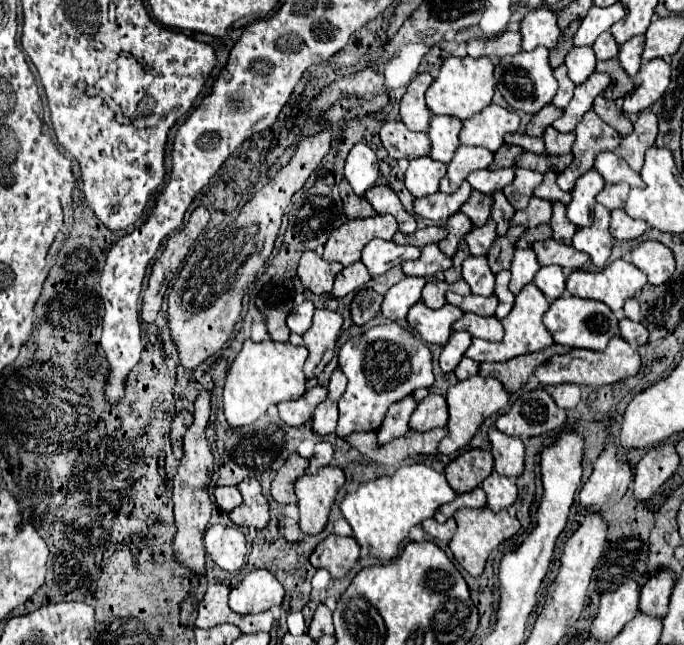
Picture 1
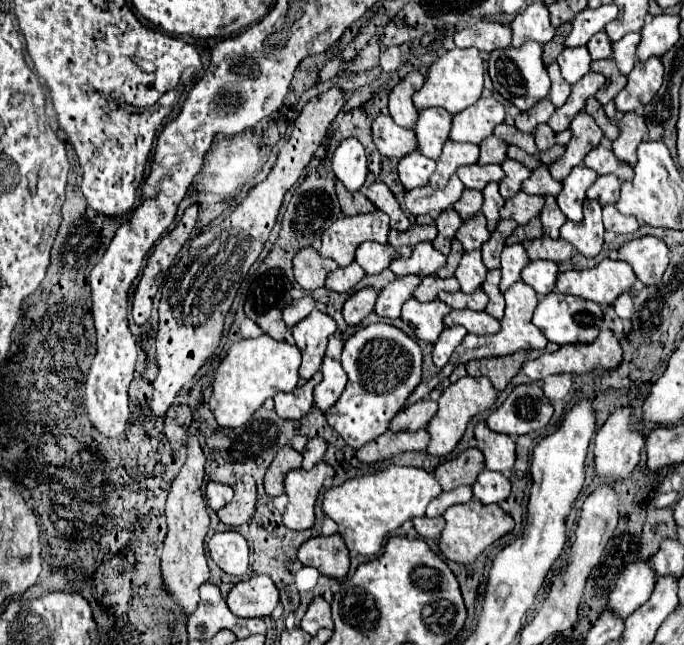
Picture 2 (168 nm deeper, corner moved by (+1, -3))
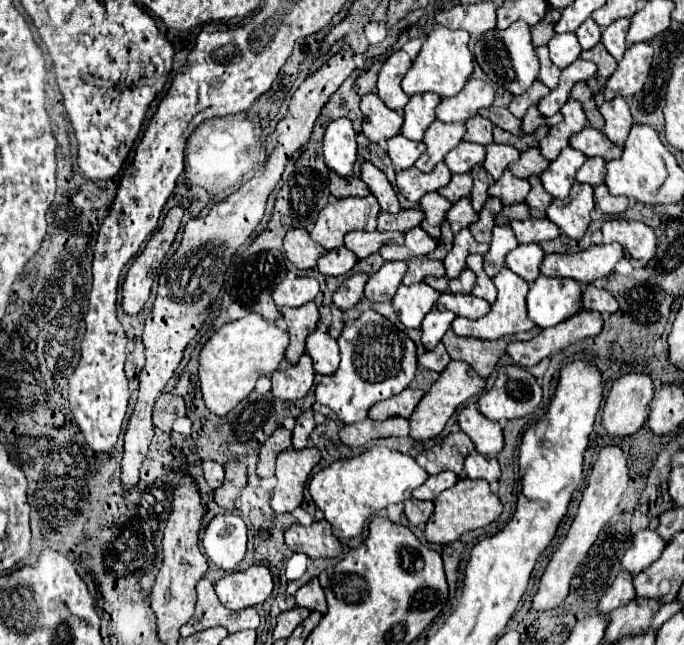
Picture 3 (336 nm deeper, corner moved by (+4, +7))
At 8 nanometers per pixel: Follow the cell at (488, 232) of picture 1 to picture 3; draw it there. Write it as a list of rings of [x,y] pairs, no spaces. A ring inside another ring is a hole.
[[[462,197],[462,201],[456,201],[450,211],[446,213],[446,219],[450,221],[452,225],[452,231],[458,233],[460,229],[468,227],[470,223],[474,223],[478,219],[478,213],[472,209],[472,203],[470,203],[470,197]]]

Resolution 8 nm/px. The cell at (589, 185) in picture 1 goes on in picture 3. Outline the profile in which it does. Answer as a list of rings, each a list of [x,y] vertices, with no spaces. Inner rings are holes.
[[[572,147],[562,149],[562,153],[556,157],[556,161],[552,161],[548,165],[546,173],[540,175],[544,189],[556,199],[566,199],[572,183],[576,181],[574,175],[584,161],[586,161],[584,153],[578,153]]]

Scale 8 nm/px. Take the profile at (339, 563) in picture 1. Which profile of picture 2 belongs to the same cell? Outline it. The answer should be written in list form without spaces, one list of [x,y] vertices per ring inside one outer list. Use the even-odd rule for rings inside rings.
[[[337,533],[329,537],[319,535],[319,537],[305,541],[297,557],[303,565],[311,565],[319,569],[319,573],[325,577],[333,577],[333,579],[347,577],[349,549],[345,547],[345,541]]]

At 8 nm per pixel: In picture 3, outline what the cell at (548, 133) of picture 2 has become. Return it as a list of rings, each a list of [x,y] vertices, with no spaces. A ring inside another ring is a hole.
[[[532,105],[528,111],[526,111],[526,117],[522,117],[522,131],[524,133],[534,133],[534,129],[538,125],[544,123],[544,117],[538,113],[536,105]]]

